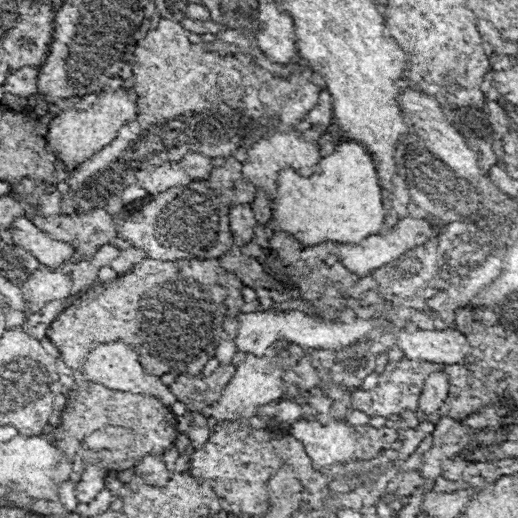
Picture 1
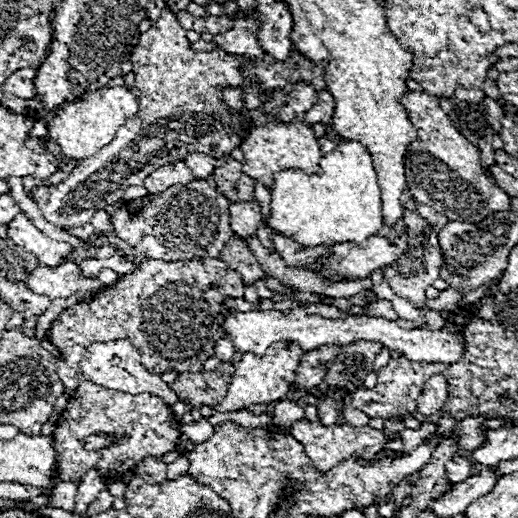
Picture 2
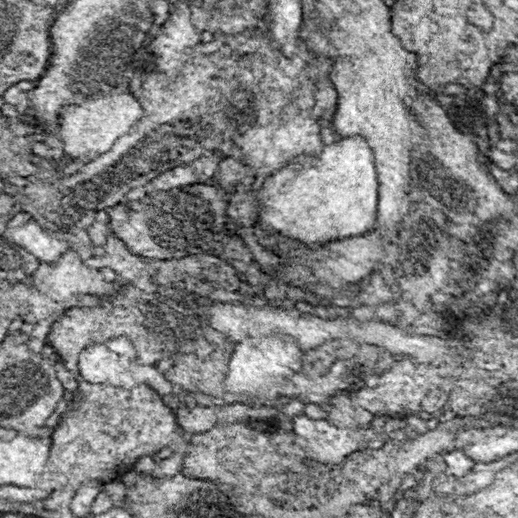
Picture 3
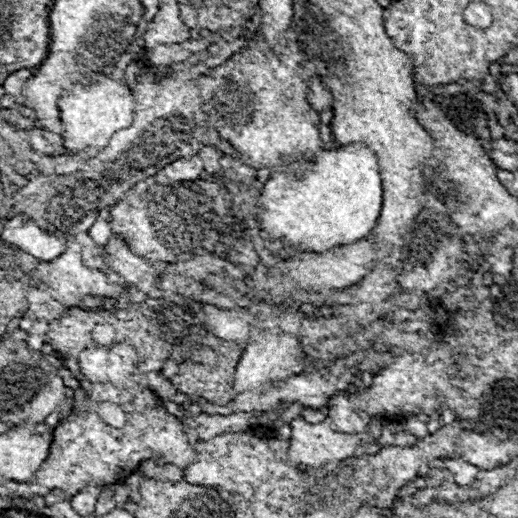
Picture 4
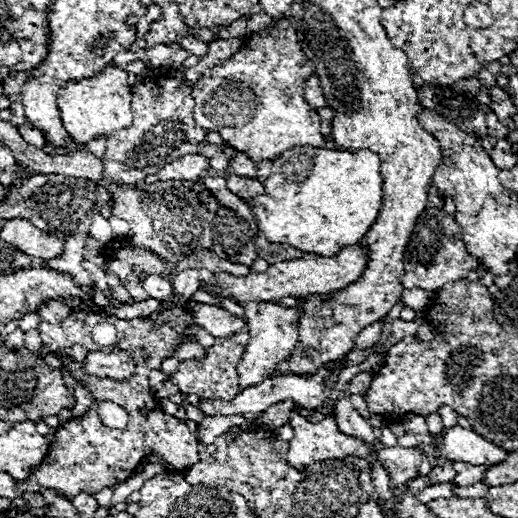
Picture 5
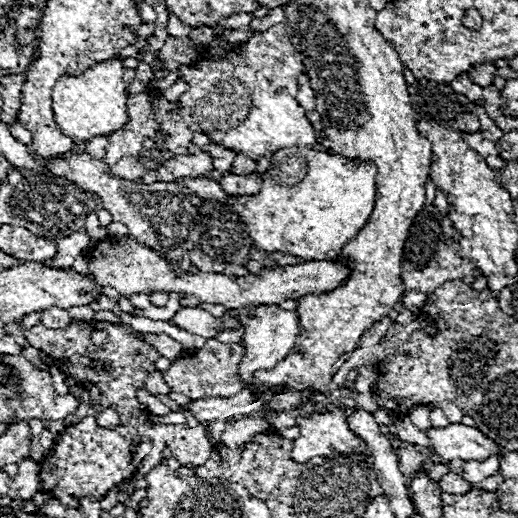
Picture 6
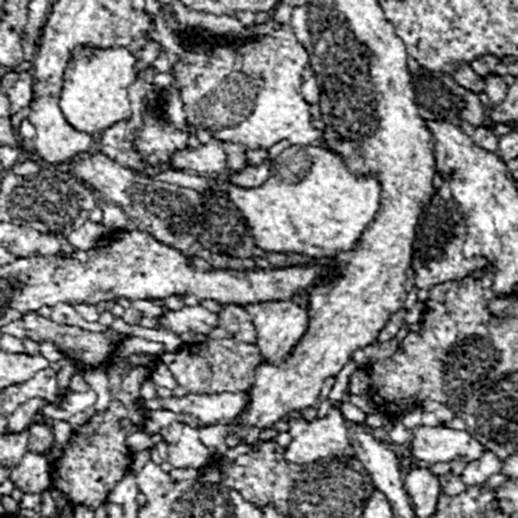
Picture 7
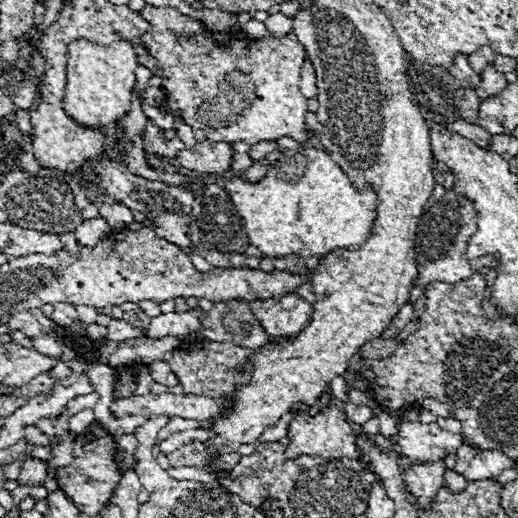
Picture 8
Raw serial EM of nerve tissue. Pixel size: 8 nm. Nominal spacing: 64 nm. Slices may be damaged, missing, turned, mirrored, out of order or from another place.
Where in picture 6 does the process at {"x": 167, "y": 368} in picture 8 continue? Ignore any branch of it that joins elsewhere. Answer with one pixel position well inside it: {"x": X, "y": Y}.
{"x": 154, "y": 383}

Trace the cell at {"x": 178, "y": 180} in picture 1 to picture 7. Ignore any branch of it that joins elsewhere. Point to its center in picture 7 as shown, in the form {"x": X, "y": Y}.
{"x": 209, "y": 158}

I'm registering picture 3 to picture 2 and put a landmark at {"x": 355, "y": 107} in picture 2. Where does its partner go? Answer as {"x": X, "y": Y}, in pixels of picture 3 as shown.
{"x": 358, "y": 103}

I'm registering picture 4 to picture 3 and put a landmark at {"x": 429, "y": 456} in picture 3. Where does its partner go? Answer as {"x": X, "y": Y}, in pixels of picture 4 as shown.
{"x": 430, "y": 462}

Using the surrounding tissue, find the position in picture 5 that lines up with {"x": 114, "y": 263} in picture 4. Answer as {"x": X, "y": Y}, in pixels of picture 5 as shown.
{"x": 114, "y": 263}

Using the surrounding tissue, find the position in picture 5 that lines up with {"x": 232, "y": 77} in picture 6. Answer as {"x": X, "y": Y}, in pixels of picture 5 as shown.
{"x": 238, "y": 74}

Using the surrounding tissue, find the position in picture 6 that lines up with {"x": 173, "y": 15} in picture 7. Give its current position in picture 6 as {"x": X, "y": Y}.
{"x": 167, "y": 18}

